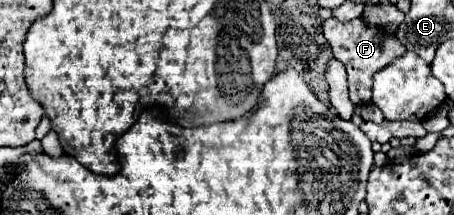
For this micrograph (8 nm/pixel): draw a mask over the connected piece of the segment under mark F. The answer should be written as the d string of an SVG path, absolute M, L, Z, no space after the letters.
M329 18L323 22L323 36L327 44L333 50L333 56L345 64L347 68L347 86L349 86L349 100L353 104L367 104L371 102L371 86L373 86L373 74L389 66L393 60L405 54L403 44L395 36L387 36L381 28L367 28L361 18L339 22L335 18Z

